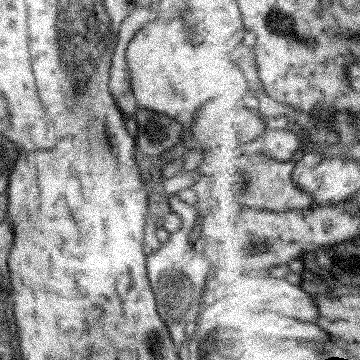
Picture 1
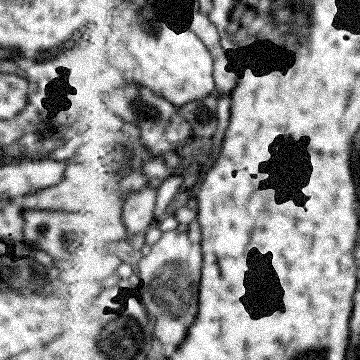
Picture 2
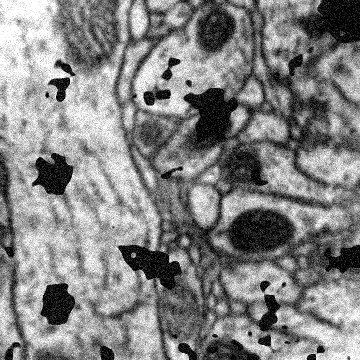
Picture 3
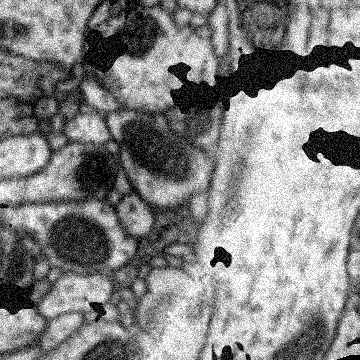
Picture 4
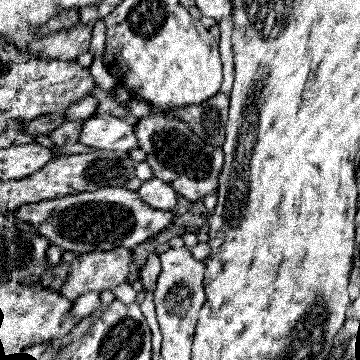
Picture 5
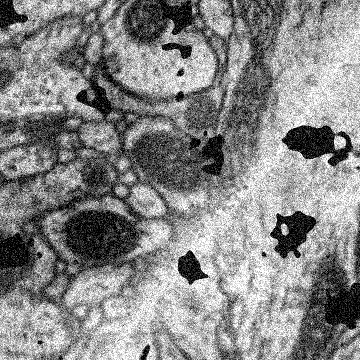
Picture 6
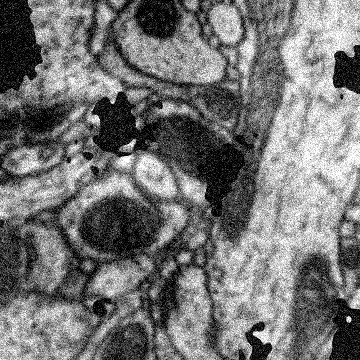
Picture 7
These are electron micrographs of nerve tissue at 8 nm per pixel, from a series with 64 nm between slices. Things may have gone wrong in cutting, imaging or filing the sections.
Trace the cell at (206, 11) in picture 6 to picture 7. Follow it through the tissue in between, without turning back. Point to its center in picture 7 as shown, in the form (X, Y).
(226, 23)

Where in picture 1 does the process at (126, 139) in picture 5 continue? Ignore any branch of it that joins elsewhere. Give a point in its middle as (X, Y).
(282, 145)

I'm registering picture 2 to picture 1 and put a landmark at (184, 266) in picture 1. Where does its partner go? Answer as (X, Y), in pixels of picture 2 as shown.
(161, 262)

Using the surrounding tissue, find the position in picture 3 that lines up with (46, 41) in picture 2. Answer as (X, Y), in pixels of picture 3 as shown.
(310, 11)

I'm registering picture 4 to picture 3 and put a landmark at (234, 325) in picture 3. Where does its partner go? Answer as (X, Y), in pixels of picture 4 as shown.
(97, 329)

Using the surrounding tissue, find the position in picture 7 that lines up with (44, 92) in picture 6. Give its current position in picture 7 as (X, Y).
(51, 73)

